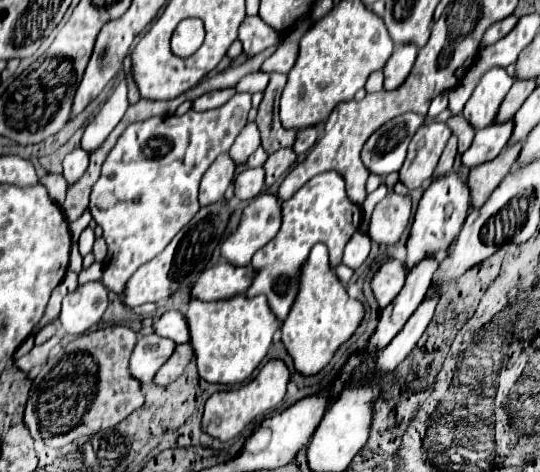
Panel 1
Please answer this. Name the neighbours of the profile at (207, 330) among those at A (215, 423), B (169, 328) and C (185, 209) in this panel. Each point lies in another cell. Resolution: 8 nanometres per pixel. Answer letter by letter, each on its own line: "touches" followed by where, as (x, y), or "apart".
A: touches (239, 384)
B: touches (187, 326)
C: apart

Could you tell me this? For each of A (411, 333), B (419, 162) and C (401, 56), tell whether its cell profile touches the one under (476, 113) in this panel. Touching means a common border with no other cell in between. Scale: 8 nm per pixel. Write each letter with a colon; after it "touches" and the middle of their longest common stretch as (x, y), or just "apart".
A: apart
B: apart
C: apart

